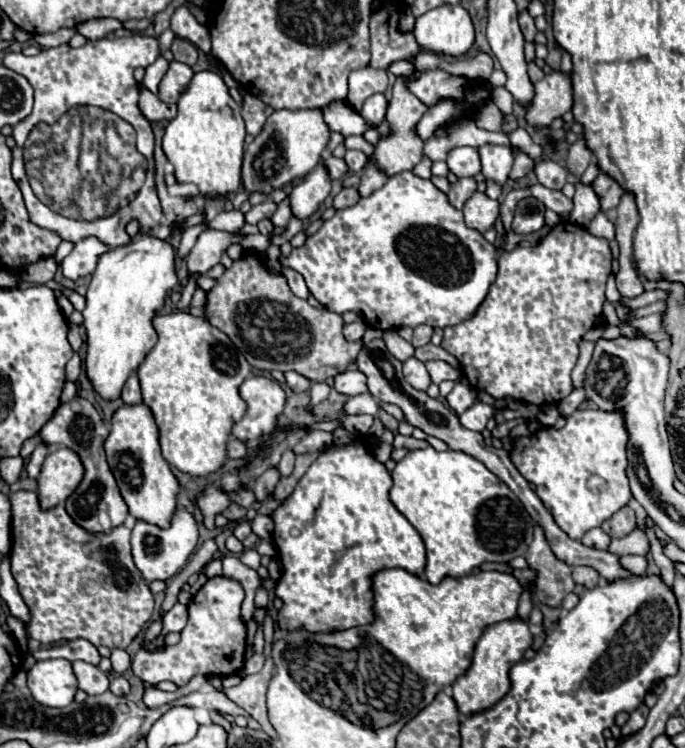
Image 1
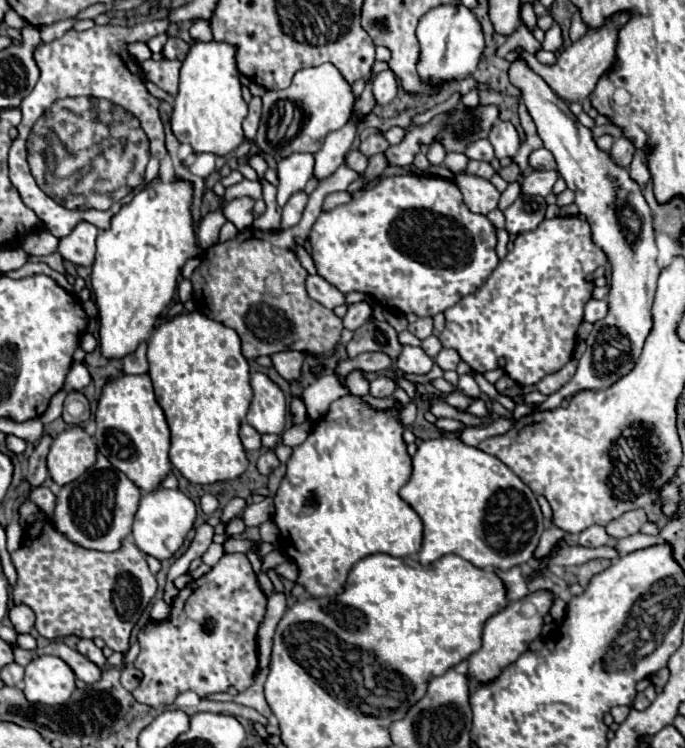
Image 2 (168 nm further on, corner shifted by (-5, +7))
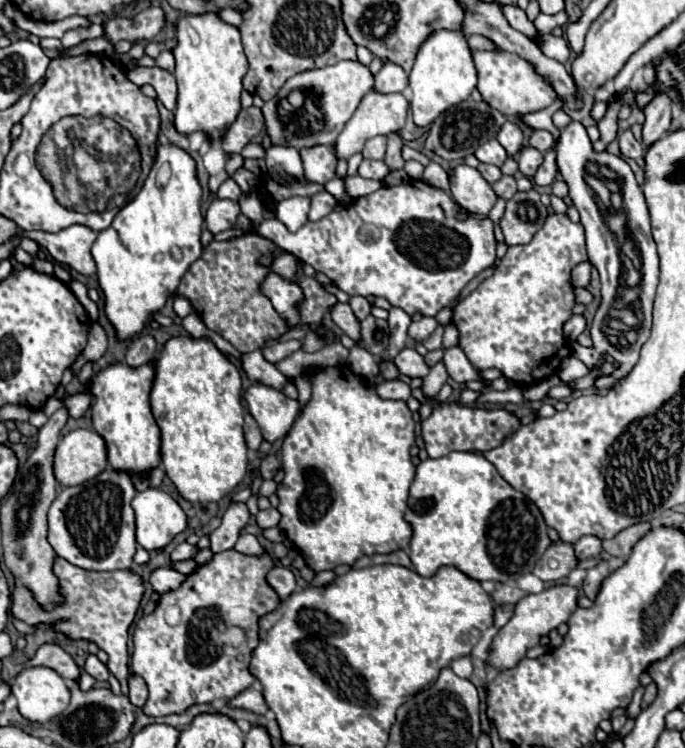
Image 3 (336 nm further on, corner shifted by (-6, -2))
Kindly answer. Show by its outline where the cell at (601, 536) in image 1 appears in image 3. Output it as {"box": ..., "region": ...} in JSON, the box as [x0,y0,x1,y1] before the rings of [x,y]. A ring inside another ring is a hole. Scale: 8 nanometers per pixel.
{"box":[574,535,602,559],"region":[[[586,535],[574,545],[574,551],[576,551],[578,559],[596,557],[596,555],[602,553],[602,541],[598,537],[594,537],[594,535]]]}

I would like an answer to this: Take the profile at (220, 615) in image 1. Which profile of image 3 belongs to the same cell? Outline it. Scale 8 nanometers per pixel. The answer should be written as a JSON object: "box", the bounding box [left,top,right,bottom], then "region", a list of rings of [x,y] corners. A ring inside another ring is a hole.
{"box":[132,549,280,717],"region":[[[236,549],[216,553],[206,565],[198,567],[192,575],[188,575],[186,583],[176,591],[168,591],[158,601],[154,613],[142,617],[136,623],[134,631],[134,651],[132,651],[132,671],[142,675],[148,685],[148,701],[142,711],[148,717],[164,717],[172,713],[184,713],[188,707],[196,703],[208,703],[212,699],[230,701],[248,689],[254,683],[254,675],[250,671],[250,655],[254,651],[254,641],[258,639],[258,619],[262,611],[256,609],[258,603],[266,603],[266,611],[274,611],[280,599],[266,583],[266,573],[274,567],[268,555],[248,557],[238,553]],[[170,607],[178,607],[180,619],[176,625],[170,625],[166,619],[166,611]]]}

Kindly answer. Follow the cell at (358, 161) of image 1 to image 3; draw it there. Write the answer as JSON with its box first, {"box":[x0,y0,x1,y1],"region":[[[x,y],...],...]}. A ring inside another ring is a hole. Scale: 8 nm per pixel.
{"box":[362,135,386,159],"region":[[[384,135],[368,139],[362,149],[362,155],[366,159],[384,159],[384,153],[386,153],[386,137]]]}

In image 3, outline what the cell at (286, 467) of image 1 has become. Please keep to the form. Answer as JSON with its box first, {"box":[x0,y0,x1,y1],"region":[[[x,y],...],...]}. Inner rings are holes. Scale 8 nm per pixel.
{"box":[242,349,288,391],"region":[[[256,349],[248,355],[242,355],[242,365],[244,365],[244,371],[246,375],[252,379],[252,381],[258,381],[258,383],[264,383],[268,387],[274,387],[278,391],[282,391],[282,387],[288,383],[288,379],[276,369],[276,365],[268,363],[264,357],[262,357],[262,351]]]}

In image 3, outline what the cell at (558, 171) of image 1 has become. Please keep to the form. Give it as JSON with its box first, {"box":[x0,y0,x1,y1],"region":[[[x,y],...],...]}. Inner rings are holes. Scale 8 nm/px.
{"box":[518,147,544,179],"region":[[[524,147],[524,149],[520,151],[520,159],[518,159],[518,169],[520,169],[520,173],[522,173],[524,177],[532,179],[534,173],[538,171],[538,167],[542,165],[542,159],[544,159],[544,155],[542,155],[540,151],[536,151],[534,147]]]}

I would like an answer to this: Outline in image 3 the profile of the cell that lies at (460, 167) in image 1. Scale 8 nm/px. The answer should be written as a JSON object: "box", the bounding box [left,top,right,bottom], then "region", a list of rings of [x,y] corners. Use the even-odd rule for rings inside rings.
{"box":[474,139,508,167],"region":[[[490,139],[488,143],[480,145],[474,155],[476,155],[478,161],[490,163],[490,165],[496,165],[496,167],[502,167],[502,163],[504,163],[506,157],[508,157],[506,151],[504,151],[504,147],[502,147],[496,139]]]}

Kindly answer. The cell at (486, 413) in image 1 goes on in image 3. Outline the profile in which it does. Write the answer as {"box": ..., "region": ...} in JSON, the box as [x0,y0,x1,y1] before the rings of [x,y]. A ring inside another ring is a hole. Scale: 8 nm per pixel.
{"box":[560,357,590,383],"region":[[[568,357],[568,359],[564,359],[562,361],[562,365],[560,365],[560,379],[564,381],[564,383],[572,383],[572,381],[576,381],[576,379],[582,379],[584,375],[588,375],[590,371],[588,371],[588,367],[580,361],[580,359],[576,359],[576,357]]]}

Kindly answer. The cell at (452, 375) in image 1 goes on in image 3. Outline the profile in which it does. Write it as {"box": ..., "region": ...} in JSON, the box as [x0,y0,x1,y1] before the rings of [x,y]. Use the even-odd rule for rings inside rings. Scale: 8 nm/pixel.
{"box":[444,347,491,386],"region":[[[450,347],[444,351],[444,365],[448,375],[456,381],[456,383],[468,383],[468,381],[480,380],[485,386],[491,382],[480,376],[480,373],[470,365],[470,361],[466,359],[464,351],[460,347]]]}

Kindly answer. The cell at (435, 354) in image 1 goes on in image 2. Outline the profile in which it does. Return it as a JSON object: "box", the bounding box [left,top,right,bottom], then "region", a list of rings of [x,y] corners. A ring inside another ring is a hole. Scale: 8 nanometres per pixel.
{"box":[421,336,443,358],"region":[[[429,336],[429,338],[425,338],[425,340],[423,340],[421,348],[423,348],[431,358],[435,358],[443,346],[441,346],[441,342],[439,342],[439,338],[437,338],[437,336]]]}

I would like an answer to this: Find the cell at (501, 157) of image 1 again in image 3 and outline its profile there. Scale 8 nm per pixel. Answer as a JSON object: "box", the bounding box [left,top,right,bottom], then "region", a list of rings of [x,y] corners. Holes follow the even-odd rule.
{"box":[496,121,524,157],"region":[[[506,121],[496,139],[498,139],[498,143],[502,143],[502,147],[506,149],[506,153],[510,157],[518,155],[522,149],[522,143],[524,143],[524,135],[522,135],[518,123],[514,123],[514,121]]]}

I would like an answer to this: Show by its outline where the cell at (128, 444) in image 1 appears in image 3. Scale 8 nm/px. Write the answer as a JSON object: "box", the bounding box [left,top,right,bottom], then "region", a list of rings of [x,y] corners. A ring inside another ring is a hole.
{"box":[90,363,162,475],"region":[[[118,363],[100,371],[90,385],[90,391],[96,397],[96,403],[92,405],[92,425],[106,443],[108,463],[114,469],[126,471],[130,475],[148,473],[162,463],[160,429],[150,409],[152,379],[152,363],[146,363],[138,369],[130,369],[128,365]]]}

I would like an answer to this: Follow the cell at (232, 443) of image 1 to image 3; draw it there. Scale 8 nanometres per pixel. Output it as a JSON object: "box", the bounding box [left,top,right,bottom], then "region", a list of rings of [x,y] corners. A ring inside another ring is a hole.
{"box":[244,413,262,451],"region":[[[246,413],[246,417],[244,417],[244,437],[246,437],[248,449],[258,451],[258,447],[260,447],[260,443],[262,443],[262,433],[260,433],[260,429],[258,429],[258,425],[256,425],[256,421],[252,419],[250,413]]]}

